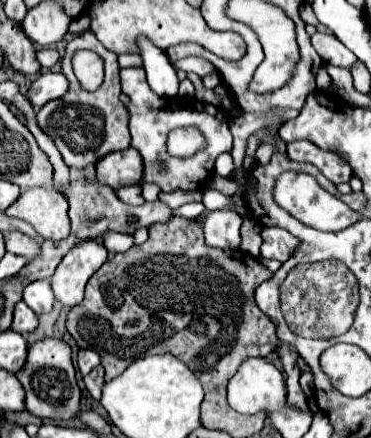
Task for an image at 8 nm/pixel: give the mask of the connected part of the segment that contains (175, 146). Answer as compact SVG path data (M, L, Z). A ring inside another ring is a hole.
M196 127L174 129L168 135L168 153L174 157L190 157L204 147L206 147L206 139Z

